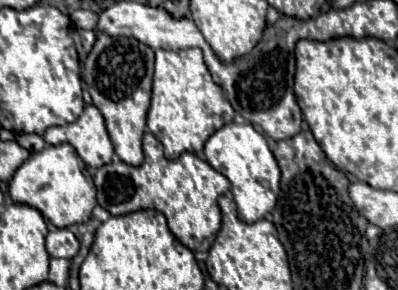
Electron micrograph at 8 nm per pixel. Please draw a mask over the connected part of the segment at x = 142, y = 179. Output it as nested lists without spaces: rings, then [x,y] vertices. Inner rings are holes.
[[[152,132],[144,134],[142,166],[134,168],[120,160],[104,164],[96,168],[94,184],[98,188],[98,204],[114,216],[122,216],[142,208],[154,208],[162,212],[168,220],[170,232],[192,252],[208,252],[208,248],[212,246],[220,230],[218,196],[230,190],[228,178],[192,152],[184,152],[176,160],[166,160],[162,144]]]

